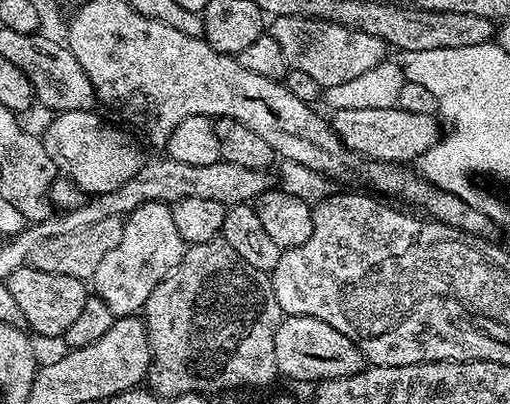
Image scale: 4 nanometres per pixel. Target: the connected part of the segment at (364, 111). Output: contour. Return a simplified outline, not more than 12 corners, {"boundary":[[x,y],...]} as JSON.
{"boundary":[[340,108],[331,127],[359,157],[401,163],[440,138],[437,118]]}

